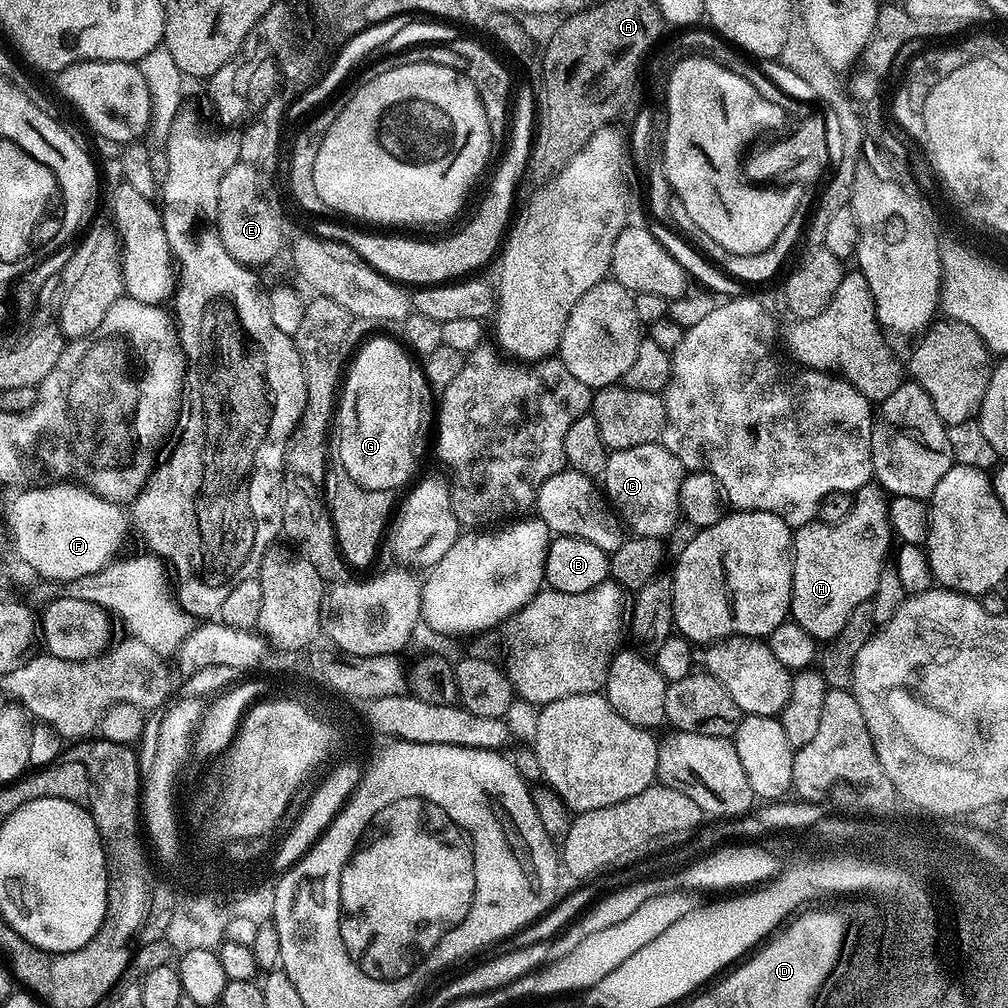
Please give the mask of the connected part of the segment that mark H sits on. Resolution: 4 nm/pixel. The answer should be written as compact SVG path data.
M873 482L855 492L850 515L842 518L842 522L813 522L795 529L790 616L817 642L827 642L842 634L850 614L858 606L869 603L878 590L878 578L886 567L884 558L894 541L888 520L889 501L884 489Z

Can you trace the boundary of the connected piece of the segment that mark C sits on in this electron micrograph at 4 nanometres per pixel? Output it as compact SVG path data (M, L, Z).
M663 443L617 448L608 453L602 473L602 492L619 519L621 516L633 528L631 531L635 535L665 538L682 520L680 491L685 475L682 461L670 454Z

